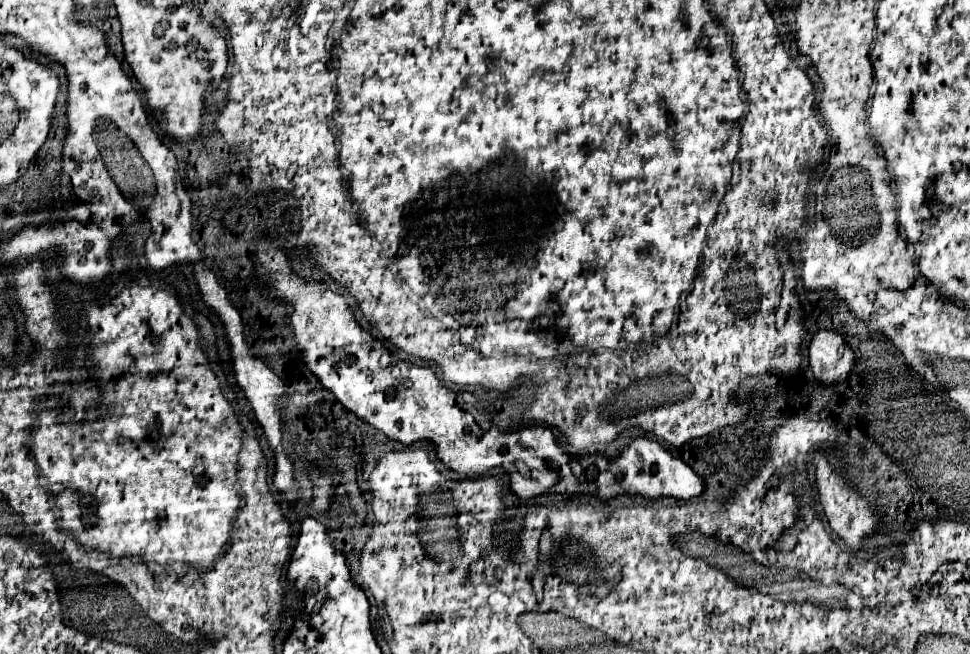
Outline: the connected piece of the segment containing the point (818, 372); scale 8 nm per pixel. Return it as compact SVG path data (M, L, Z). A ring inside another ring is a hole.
M818 330L808 346L808 354L814 378L822 384L844 382L852 372L854 352L846 346L844 354L844 340L836 332Z

